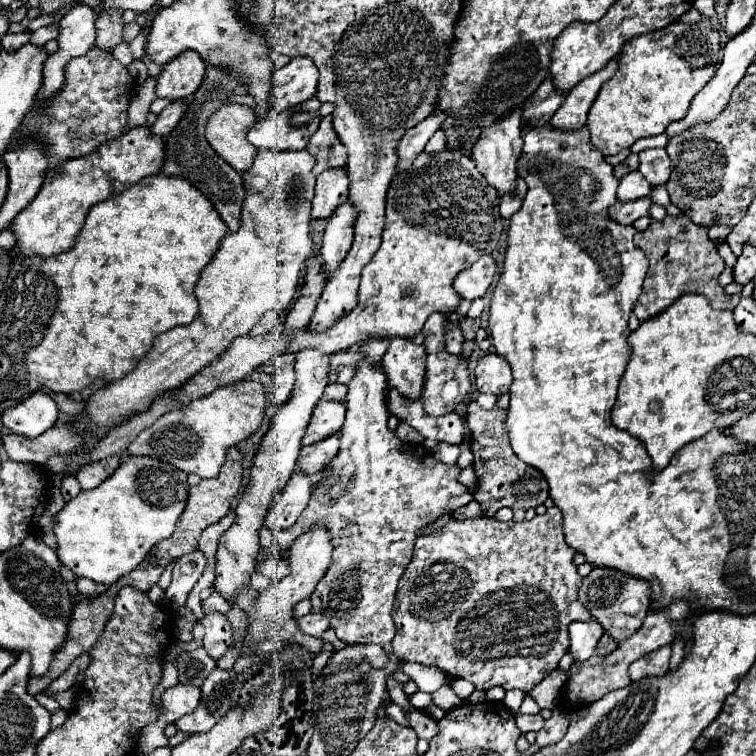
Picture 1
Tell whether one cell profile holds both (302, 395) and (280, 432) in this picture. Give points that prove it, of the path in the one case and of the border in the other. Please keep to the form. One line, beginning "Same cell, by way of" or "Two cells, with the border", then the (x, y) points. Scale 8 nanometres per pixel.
Same cell, by way of (295, 414)

